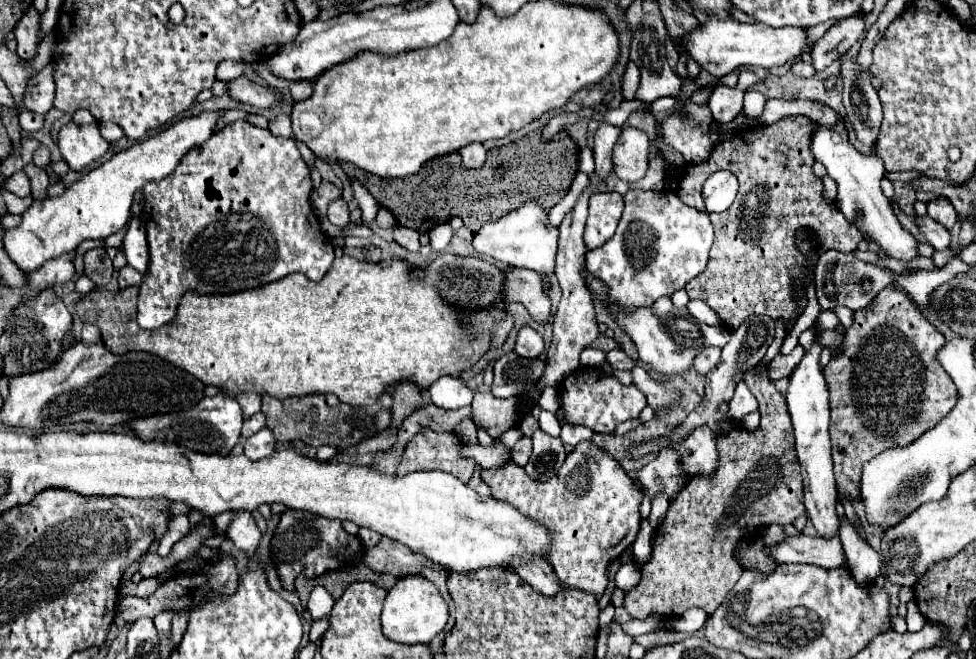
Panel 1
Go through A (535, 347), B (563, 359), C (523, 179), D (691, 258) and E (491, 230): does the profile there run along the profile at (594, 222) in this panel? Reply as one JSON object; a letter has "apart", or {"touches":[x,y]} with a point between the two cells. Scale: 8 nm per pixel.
{"A":"apart","B":{"touches":[587,216]},"C":"apart","D":{"touches":[616,227]},"E":"apart"}

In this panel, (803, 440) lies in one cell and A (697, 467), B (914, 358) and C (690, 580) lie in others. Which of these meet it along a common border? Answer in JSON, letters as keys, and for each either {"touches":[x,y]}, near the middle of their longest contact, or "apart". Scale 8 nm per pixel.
{"A":"apart","B":{"touches":[829,430]},"C":{"touches":[795,454]}}

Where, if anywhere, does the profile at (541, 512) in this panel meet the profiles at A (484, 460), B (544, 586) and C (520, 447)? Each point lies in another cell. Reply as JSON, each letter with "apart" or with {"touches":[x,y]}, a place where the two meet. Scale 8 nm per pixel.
{"A":{"touches":[497,466]},"B":{"touches":[554,573]},"C":{"touches":[517,464]}}

